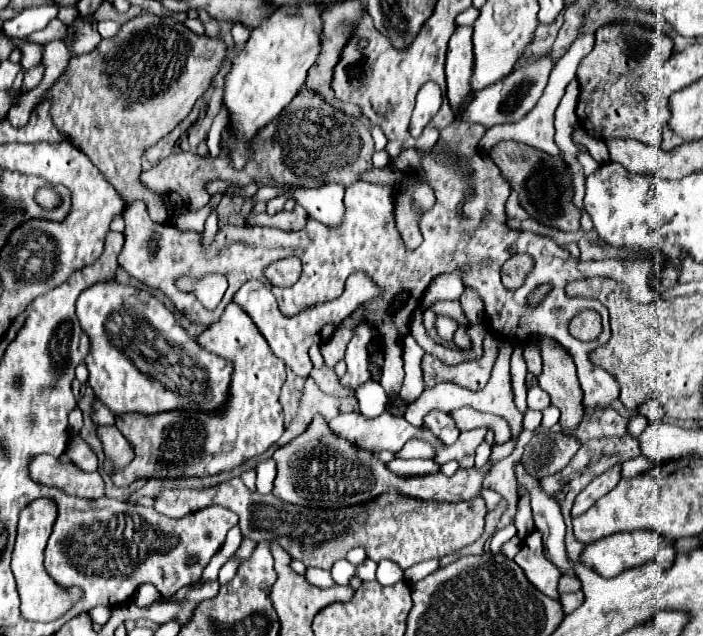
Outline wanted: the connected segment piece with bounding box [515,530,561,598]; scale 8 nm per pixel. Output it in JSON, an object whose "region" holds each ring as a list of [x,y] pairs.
{"region":[[[533,530],[525,538],[525,550],[519,550],[519,554],[515,556],[515,562],[523,568],[527,580],[539,592],[547,594],[549,598],[559,598],[557,582],[561,578],[561,572],[557,566],[547,562],[545,554],[543,554],[543,542],[541,542],[539,530]]]}

